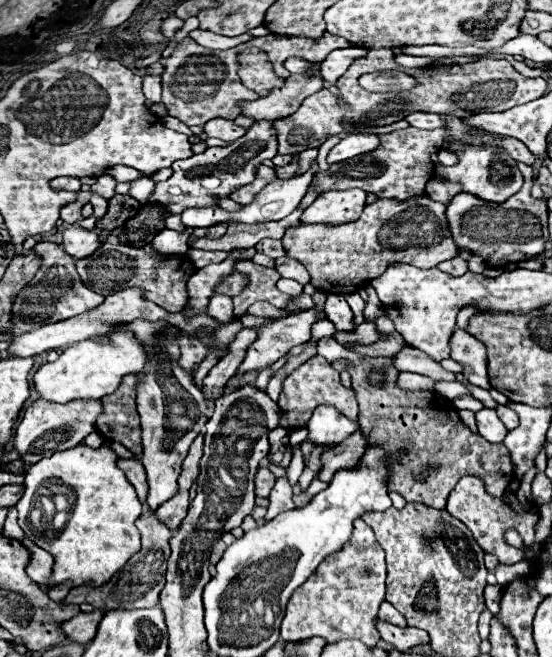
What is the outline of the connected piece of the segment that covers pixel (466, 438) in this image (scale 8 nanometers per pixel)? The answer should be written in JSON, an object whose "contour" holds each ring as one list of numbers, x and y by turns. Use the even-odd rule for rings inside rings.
{"contour":[[325,338,319,340,317,344,317,352,319,356,323,356,329,364,337,362,337,360,347,360,349,366,345,368,351,376,353,382,353,390,357,394,357,402,359,402,359,424,361,424,361,432,365,436,367,446,369,444,393,444,397,446,397,456,393,458,393,476,389,476,389,492,397,492,401,494,407,502,421,502,425,506,431,508,445,508,447,496,449,492,455,488,455,484,459,482,459,478,473,474,483,478,485,482,489,482,489,478,501,478,503,480,503,490,495,490,495,496,501,496,507,486,511,484,513,478,513,470,505,464,511,464,509,460,509,452,505,452,505,446,499,444,489,444,485,438,481,438,479,434,473,434,459,418,457,408,451,404,451,400,443,398,439,392,435,390,403,390,397,384,397,374,399,370,393,368,393,358,363,358,361,356,351,356,349,350,345,350,343,346,339,346,333,338],[375,368,387,368,387,382,383,388,371,388,367,384,367,376,371,370],[401,438,405,438,405,444,397,444]]}

